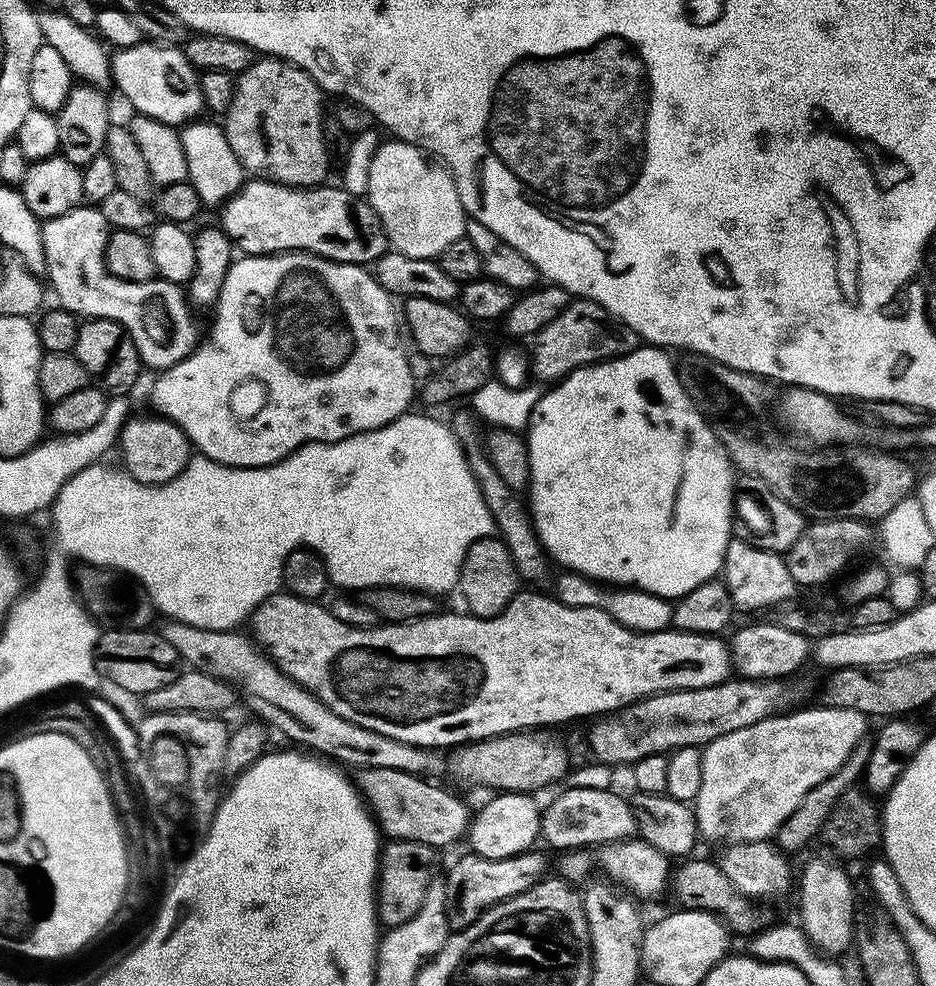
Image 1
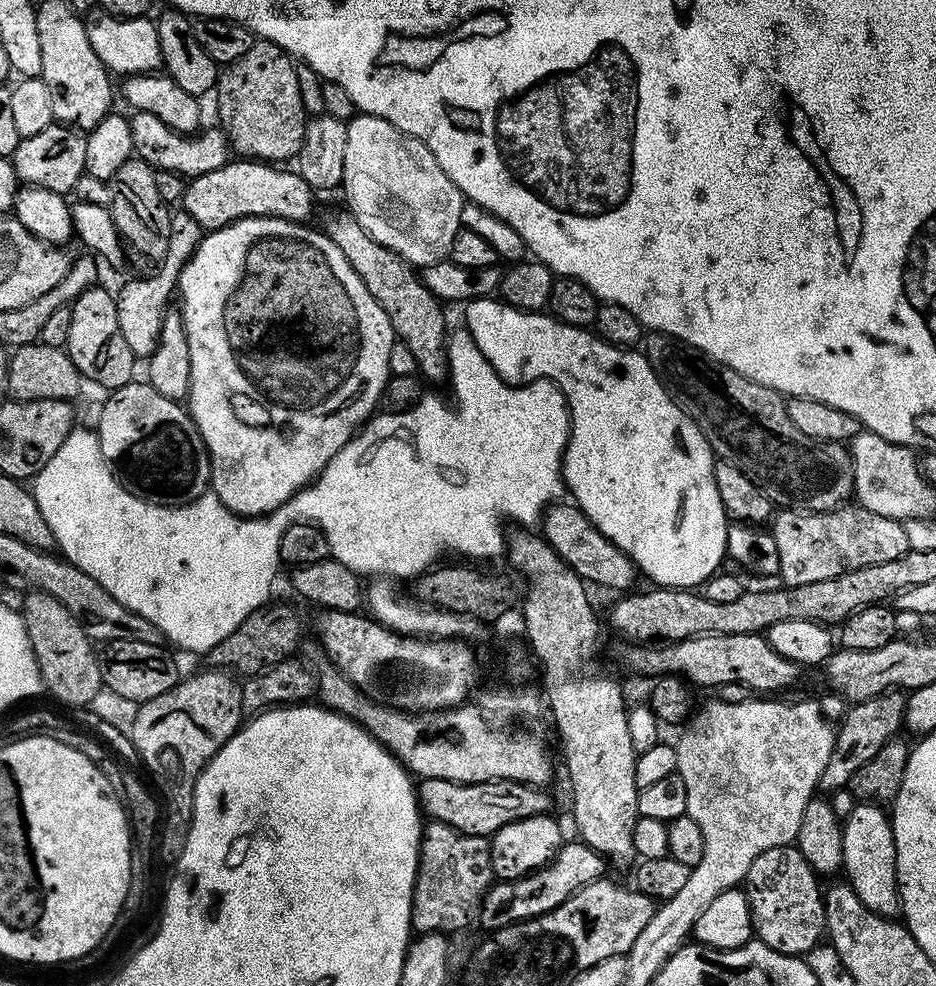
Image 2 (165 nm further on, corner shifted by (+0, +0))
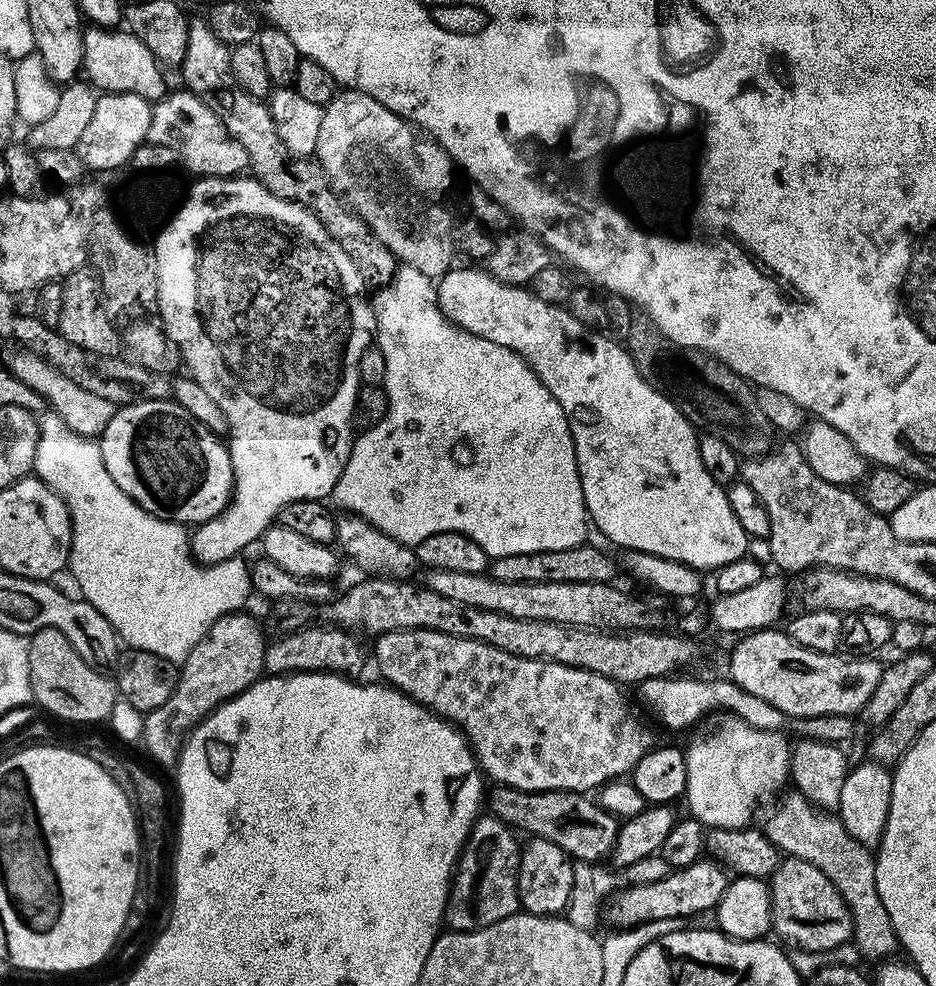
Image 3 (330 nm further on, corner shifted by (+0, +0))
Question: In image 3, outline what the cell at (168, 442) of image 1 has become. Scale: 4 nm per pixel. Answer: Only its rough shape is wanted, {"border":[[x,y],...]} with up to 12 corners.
{"border":[[167,399],[117,407],[98,443],[142,510],[199,526],[230,454]]}

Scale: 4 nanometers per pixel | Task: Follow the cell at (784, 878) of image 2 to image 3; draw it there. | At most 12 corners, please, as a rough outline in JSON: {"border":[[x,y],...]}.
{"border":[[781,859],[772,932],[828,954],[852,940],[850,910],[818,866]]}

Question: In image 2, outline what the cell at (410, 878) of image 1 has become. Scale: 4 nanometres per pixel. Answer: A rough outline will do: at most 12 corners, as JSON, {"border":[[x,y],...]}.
{"border":[[428,820],[413,933],[462,931],[493,883],[489,837]]}

